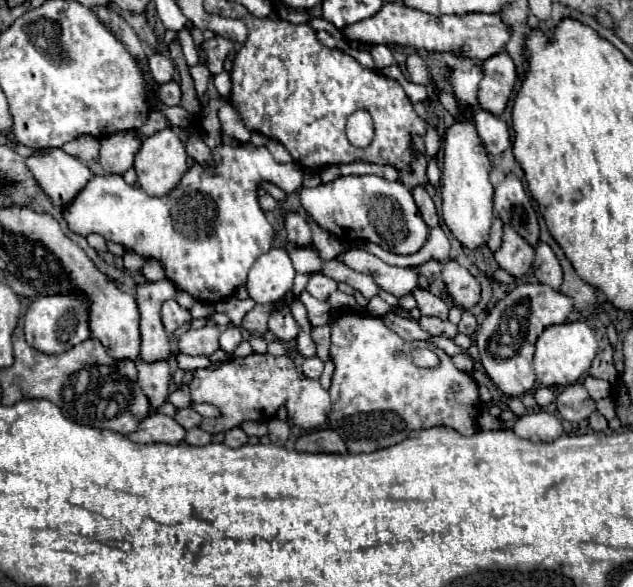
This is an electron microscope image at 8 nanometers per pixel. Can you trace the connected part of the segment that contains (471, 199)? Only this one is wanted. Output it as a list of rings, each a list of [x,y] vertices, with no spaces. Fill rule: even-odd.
[[[474,61],[472,69],[468,71],[462,71],[458,67],[448,67],[448,73],[446,73],[446,81],[452,89],[452,95],[458,101],[458,117],[456,117],[456,123],[452,123],[444,135],[442,213],[444,213],[444,223],[454,233],[454,237],[470,249],[480,247],[488,241],[490,225],[494,221],[494,211],[492,211],[494,187],[490,183],[492,163],[488,159],[488,153],[480,149],[482,141],[472,119],[474,109],[478,109],[476,93],[478,93],[478,83],[482,81],[482,77],[484,77],[484,67],[478,61]]]

